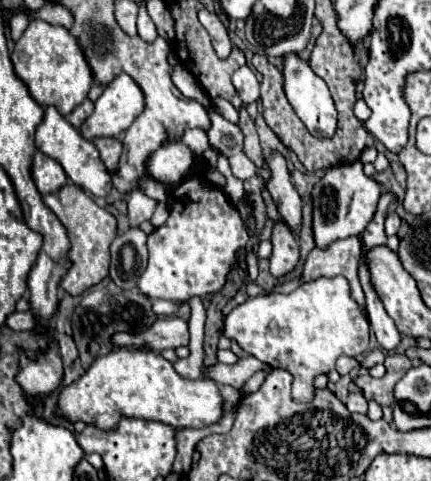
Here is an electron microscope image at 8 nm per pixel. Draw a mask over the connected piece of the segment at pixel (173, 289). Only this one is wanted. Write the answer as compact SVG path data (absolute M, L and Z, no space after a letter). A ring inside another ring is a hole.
M200 160L198 166L192 168L192 172L184 178L182 184L178 184L168 200L170 206L170 216L166 220L164 226L156 228L150 236L148 236L148 252L150 252L150 260L148 266L144 270L144 274L138 280L138 288L140 292L144 292L150 300L156 298L164 298L164 300L172 300L172 302L188 302L194 296L212 296L216 292L222 290L222 286L226 284L226 278L230 274L230 270L236 264L236 252L240 246L246 246L248 242L248 230L244 226L244 220L238 212L238 208L228 200L228 196L224 194L222 188L206 184L204 182L204 174L208 172L208 166Z

